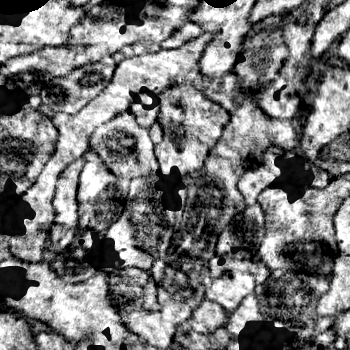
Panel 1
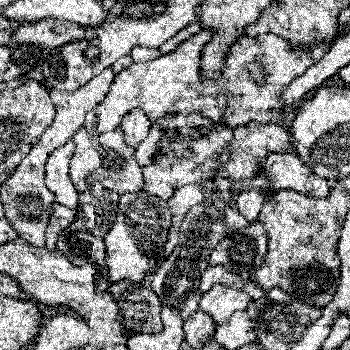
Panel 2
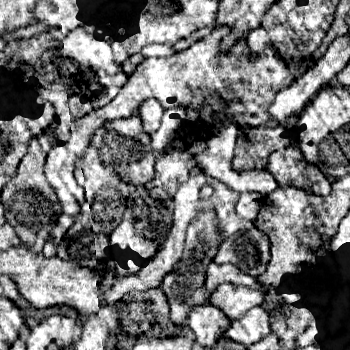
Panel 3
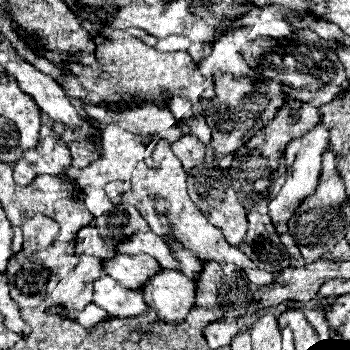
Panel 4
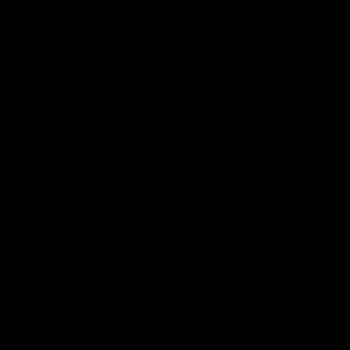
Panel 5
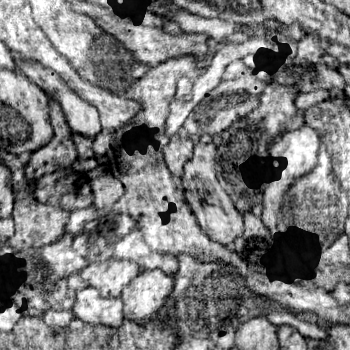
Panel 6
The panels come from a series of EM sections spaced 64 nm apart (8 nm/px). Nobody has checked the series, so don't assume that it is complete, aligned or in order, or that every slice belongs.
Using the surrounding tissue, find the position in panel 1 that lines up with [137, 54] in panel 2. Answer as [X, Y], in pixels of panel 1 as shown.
[138, 43]

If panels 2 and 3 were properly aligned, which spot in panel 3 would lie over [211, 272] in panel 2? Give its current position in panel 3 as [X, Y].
[221, 271]

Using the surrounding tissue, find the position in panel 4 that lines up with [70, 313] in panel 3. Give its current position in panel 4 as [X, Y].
[283, 311]

